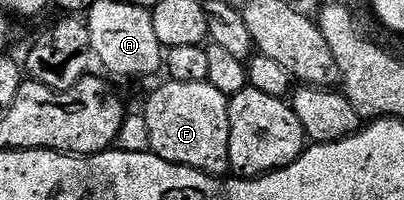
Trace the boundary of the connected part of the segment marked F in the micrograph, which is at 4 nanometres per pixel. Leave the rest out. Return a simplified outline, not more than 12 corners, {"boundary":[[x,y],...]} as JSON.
{"boundary":[[209,82],[146,100],[150,151],[230,172],[230,101]]}

